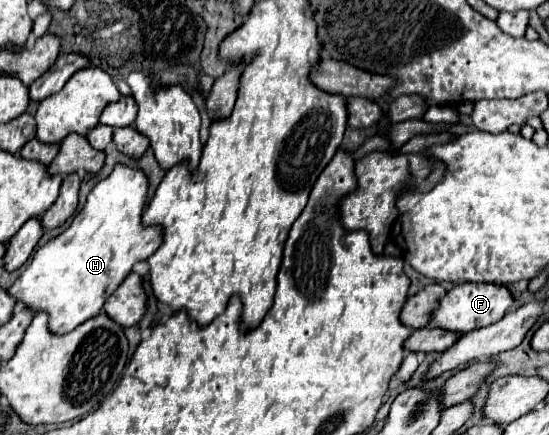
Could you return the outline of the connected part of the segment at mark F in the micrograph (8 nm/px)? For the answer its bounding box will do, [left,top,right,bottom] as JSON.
[428,283,514,333]

